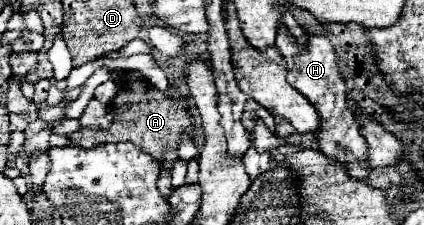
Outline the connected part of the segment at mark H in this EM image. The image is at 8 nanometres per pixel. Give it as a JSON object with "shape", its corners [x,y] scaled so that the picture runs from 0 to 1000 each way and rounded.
{"shape":[[[658,133],[653,213],[677,276],[677,364],[696,382],[696,400],[705,400],[724,444],[733,444],[748,507],[757,516],[757,551],[748,578],[752,676],[762,676],[767,702],[781,702],[809,729],[818,773],[828,773],[833,791],[842,800],[866,791],[875,747],[866,711],[856,711],[856,604],[847,596],[847,560],[837,551],[837,516],[823,480],[823,444],[814,418],[814,364],[800,338],[790,213],[781,204],[781,178],[771,160],[729,151],[724,196],[705,204],[696,196],[696,169],[677,133]]]}

